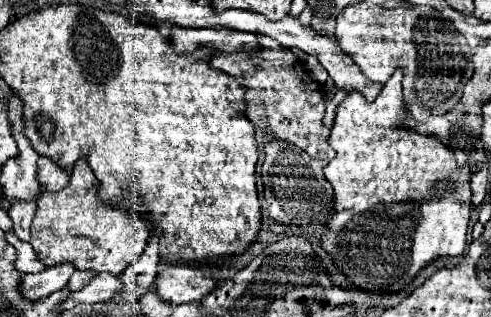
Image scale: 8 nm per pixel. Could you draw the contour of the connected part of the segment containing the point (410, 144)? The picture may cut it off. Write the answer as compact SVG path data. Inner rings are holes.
M397 69L373 103L367 103L361 93L349 93L343 99L329 137L329 145L337 155L323 169L325 179L333 185L335 205L327 221L327 233L323 233L319 243L329 253L339 273L351 281L351 287L367 293L399 293L437 257L461 255L471 219L469 167L459 169L453 151L437 137L423 137L415 131L397 127L403 117L411 117L403 107L401 79L403 73Z

